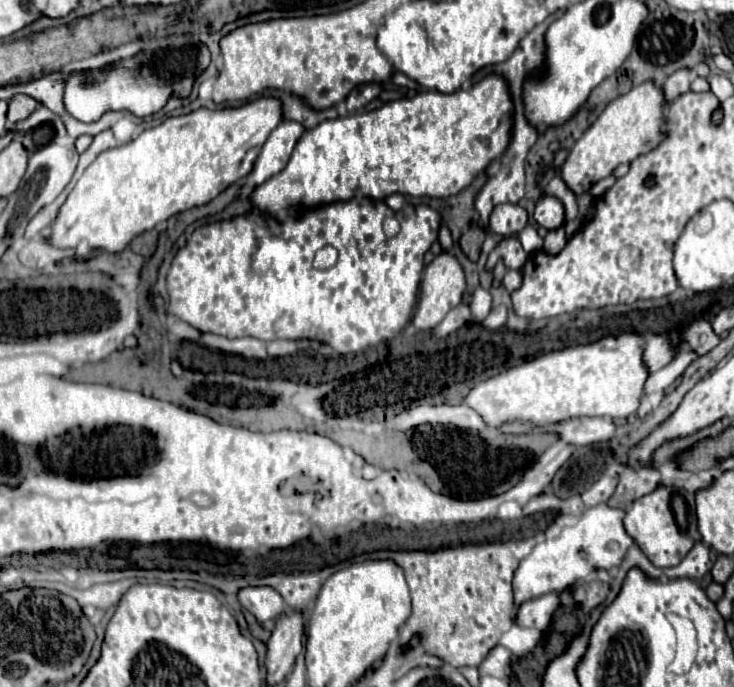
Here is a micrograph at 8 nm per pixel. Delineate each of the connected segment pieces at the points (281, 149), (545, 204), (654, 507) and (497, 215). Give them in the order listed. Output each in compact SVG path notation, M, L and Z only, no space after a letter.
M282 121L282 125L278 125L278 129L274 129L274 133L270 133L270 137L266 139L266 145L262 145L262 153L258 155L258 161L252 169L252 173L248 175L246 183L262 185L270 177L280 173L286 167L286 163L290 161L292 151L304 131L306 131L304 125L300 125L296 121Z
M546 193L540 195L540 199L536 201L536 209L534 209L534 221L542 227L550 229L558 229L564 223L564 207L556 197L550 197Z
M660 485L652 493L632 503L632 507L626 511L624 527L656 567L674 567L698 541L694 497L684 489Z
M502 203L496 205L490 215L490 229L494 229L496 235L510 237L524 231L528 225L528 213L520 205L514 203Z

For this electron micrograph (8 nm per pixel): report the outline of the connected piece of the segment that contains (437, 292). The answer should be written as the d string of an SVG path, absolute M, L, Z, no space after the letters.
M440 251L440 255L436 255L434 261L430 265L426 265L426 269L424 269L422 287L420 287L420 301L418 301L418 309L412 317L412 325L418 331L428 331L428 329L436 327L450 309L454 309L456 305L462 303L464 291L466 291L466 277L464 277L462 265L458 263L458 259L452 253Z

